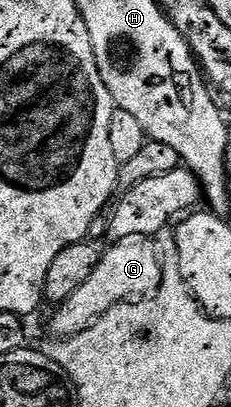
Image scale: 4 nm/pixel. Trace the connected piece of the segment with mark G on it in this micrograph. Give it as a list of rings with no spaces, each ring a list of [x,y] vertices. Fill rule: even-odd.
[[[127,237],[123,241],[115,241],[112,249],[108,253],[104,252],[99,258],[97,267],[69,299],[65,299],[58,306],[59,309],[51,317],[51,329],[56,338],[71,337],[74,333],[80,333],[87,326],[92,325],[98,317],[105,315],[115,305],[130,303],[136,299],[146,299],[152,296],[159,289],[159,284],[163,282],[163,263],[160,250],[155,250],[156,242],[149,237]]]

